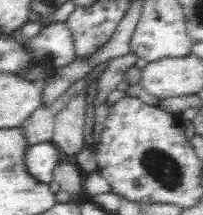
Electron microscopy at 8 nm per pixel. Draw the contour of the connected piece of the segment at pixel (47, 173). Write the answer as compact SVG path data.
M52 141L29 145L25 153L28 173L38 181L48 184L53 180L53 171L57 168L62 155Z

